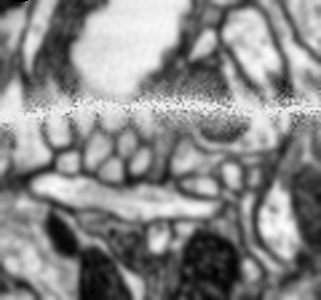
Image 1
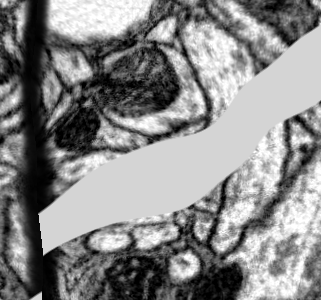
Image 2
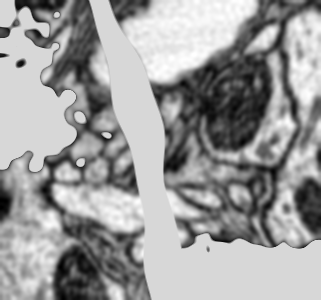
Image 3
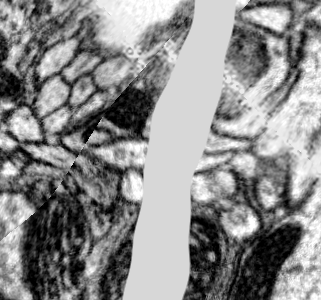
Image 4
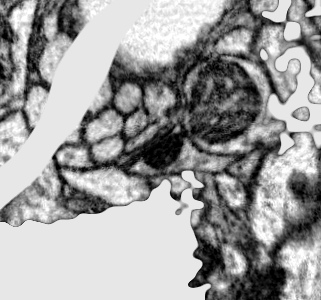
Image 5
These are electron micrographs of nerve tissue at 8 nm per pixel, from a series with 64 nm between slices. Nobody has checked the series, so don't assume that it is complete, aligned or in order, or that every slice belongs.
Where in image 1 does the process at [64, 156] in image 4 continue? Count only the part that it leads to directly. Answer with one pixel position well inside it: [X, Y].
[70, 162]

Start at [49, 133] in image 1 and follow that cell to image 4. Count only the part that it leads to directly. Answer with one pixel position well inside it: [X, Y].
[23, 125]

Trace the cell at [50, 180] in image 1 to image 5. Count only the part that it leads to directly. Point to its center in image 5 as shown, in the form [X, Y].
[109, 183]

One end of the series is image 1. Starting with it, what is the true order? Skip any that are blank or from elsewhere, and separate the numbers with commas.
1, 3, 5, 2, 4

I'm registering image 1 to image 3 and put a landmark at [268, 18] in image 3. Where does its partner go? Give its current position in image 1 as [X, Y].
[206, 26]

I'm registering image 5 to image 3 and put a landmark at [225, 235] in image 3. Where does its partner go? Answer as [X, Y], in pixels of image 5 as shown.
[198, 225]

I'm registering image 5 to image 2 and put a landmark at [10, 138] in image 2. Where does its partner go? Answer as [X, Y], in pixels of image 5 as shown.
[0, 134]

